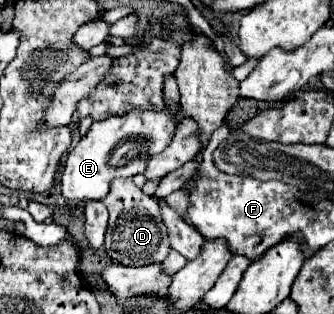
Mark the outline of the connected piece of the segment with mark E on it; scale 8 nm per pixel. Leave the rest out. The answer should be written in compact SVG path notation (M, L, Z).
M165 102L163 110L151 108L147 112L133 108L123 116L107 116L105 120L95 120L89 132L79 140L79 144L69 152L65 160L65 172L61 176L61 192L67 200L103 200L107 188L115 178L131 178L143 174L147 168L147 158L163 152L175 136L181 110L171 110Z

